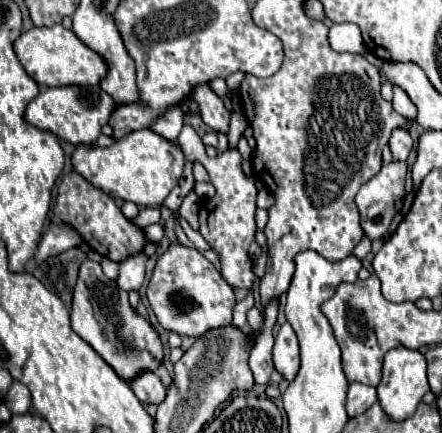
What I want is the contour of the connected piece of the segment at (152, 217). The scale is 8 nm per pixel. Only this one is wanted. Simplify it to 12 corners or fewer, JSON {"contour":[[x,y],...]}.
{"contour":[[157,207],[141,209],[135,225],[147,227],[161,221]]}

